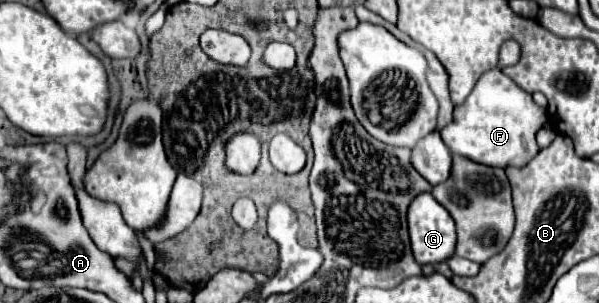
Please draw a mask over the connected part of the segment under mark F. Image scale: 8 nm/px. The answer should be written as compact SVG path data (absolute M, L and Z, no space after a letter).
M491 69L481 75L481 79L477 81L477 85L471 91L471 95L467 97L467 101L463 105L455 107L453 121L445 129L441 129L441 137L451 153L467 157L475 163L483 163L489 167L501 167L501 169L525 167L539 151L535 135L543 127L545 121L547 121L547 109L535 105L531 95L527 91L523 91L521 87L513 85L513 81L509 81L509 77L501 73L501 69Z

